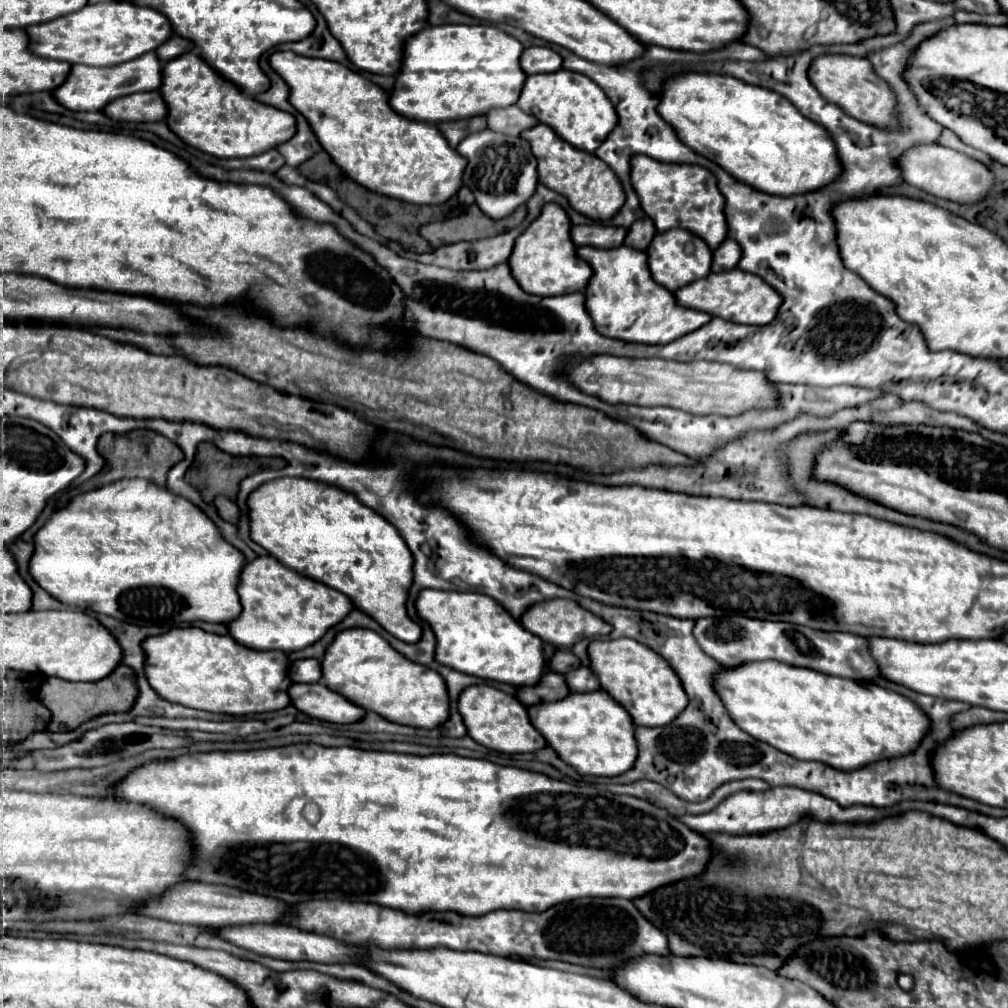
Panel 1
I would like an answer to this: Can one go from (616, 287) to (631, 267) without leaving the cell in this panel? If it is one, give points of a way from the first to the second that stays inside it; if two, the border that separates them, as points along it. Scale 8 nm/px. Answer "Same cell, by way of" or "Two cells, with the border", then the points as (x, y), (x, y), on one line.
Same cell, by way of (623, 268)

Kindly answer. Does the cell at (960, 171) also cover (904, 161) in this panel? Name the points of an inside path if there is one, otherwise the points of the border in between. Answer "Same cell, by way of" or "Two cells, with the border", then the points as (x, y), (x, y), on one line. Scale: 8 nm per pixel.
Same cell, by way of (932, 163)

